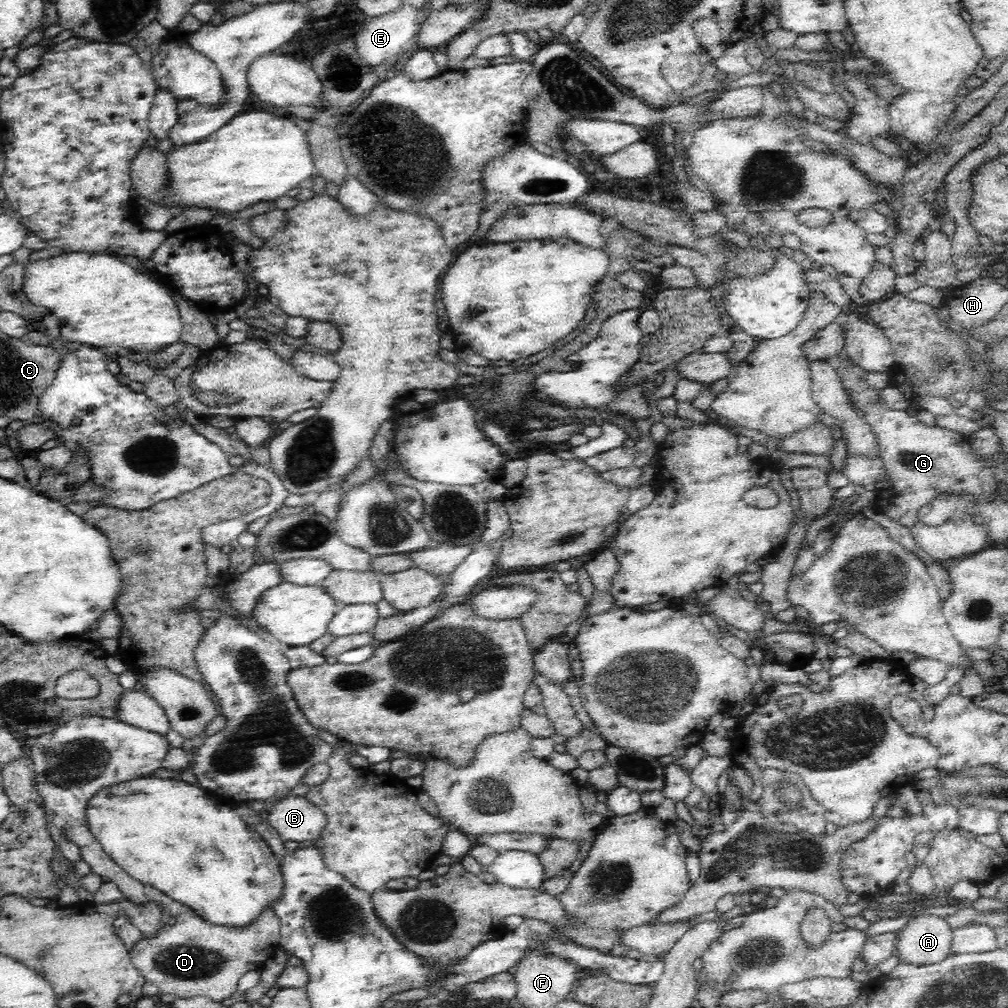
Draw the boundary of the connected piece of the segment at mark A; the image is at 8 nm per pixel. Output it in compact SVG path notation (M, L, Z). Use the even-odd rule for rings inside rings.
M919 915L898 931L895 955L905 964L931 966L950 956L953 930L945 917Z

